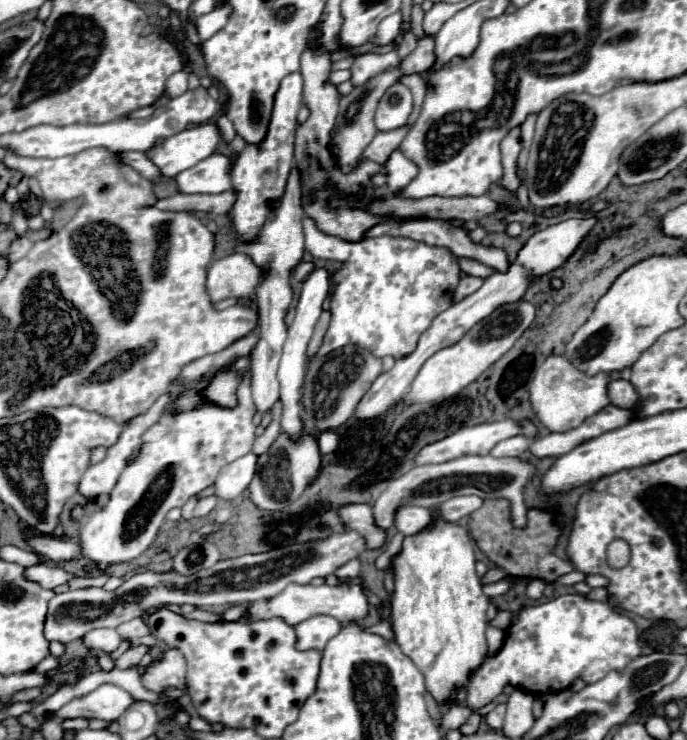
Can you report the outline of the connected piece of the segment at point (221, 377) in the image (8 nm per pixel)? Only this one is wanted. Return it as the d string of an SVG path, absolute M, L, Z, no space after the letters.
M224 370L224 372L218 372L210 386L204 390L204 396L218 404L218 406L224 406L224 408L232 408L236 406L236 388L238 388L238 376L236 372L232 370Z

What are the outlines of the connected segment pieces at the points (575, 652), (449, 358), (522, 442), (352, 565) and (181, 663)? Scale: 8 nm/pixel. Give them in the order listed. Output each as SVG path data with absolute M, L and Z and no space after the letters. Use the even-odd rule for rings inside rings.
M566 594L544 604L528 606L518 614L516 622L506 632L506 640L500 652L490 656L480 666L480 670L472 676L470 686L466 690L466 706L472 710L482 708L484 704L492 702L498 694L502 694L506 684L514 684L516 688L522 688L526 692L538 692L538 694L544 692L552 694L552 692L566 690L576 678L582 678L584 682L592 684L602 680L610 670L626 668L626 664L632 662L638 654L640 654L638 630L626 614L614 610L606 602L588 600L582 594Z
M528 300L504 304L498 310L494 310L486 320L478 322L458 344L448 346L426 360L426 364L418 372L416 380L412 382L412 388L406 394L404 402L406 404L424 404L424 402L450 398L450 396L458 394L462 388L466 388L470 382L474 382L490 364L494 364L502 354L506 354L514 346L514 342L522 336L522 332L532 324L534 312L536 310Z
M514 436L514 438L508 438L508 440L502 440L500 444L494 446L492 450L492 456L498 456L498 458L516 458L520 456L522 452L526 452L530 446L530 440L526 436Z
M354 558L350 562L346 562L342 568L336 570L336 576L338 578L346 578L346 576L358 576L360 574L360 560Z
M176 648L164 654L162 662L154 662L148 666L142 676L142 684L152 692L162 692L168 686L184 688L186 686L186 658Z

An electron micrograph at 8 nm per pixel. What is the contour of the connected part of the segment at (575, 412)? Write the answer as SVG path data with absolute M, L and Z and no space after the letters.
M550 356L546 362L536 370L532 384L530 384L530 402L534 408L536 418L542 426L550 432L566 432L578 428L582 420L594 416L610 404L608 400L608 376L586 376L584 372L576 370L564 356Z

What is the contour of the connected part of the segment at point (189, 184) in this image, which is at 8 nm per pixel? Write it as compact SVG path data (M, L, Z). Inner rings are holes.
M224 154L208 156L194 168L180 172L176 180L176 190L182 194L222 194L230 190L230 158Z

